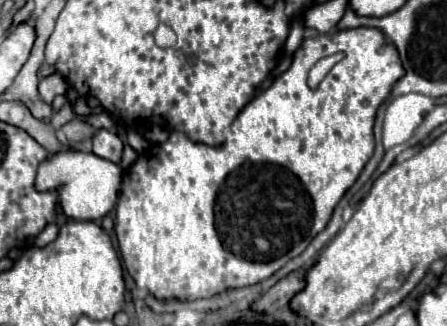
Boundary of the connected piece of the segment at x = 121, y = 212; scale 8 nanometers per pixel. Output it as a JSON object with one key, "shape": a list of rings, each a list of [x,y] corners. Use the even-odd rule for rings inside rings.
{"shape":[[[355,28],[355,30],[337,30],[329,32],[325,36],[313,36],[303,40],[299,50],[293,56],[291,68],[281,74],[265,92],[257,94],[239,114],[237,124],[229,126],[225,136],[225,144],[219,148],[211,148],[205,144],[195,144],[191,142],[183,132],[171,132],[169,140],[159,144],[157,150],[147,152],[147,156],[141,156],[135,160],[131,168],[123,171],[119,197],[115,206],[115,234],[118,242],[118,249],[121,255],[124,268],[133,276],[137,288],[147,288],[151,294],[157,298],[177,298],[177,300],[197,300],[197,298],[207,298],[217,292],[223,292],[227,288],[241,288],[241,286],[251,286],[257,284],[265,278],[269,278],[273,272],[277,272],[281,266],[287,264],[289,258],[299,256],[309,242],[327,226],[333,208],[341,200],[341,196],[355,184],[359,178],[365,162],[373,156],[375,150],[375,138],[373,138],[373,124],[375,124],[375,114],[379,104],[391,94],[395,82],[403,78],[403,62],[399,62],[399,52],[387,38],[383,38],[381,30],[375,28]],[[333,52],[345,52],[345,58],[337,62],[331,72],[323,78],[323,82],[317,88],[307,86],[307,72],[311,66],[325,58],[327,54]]]}

